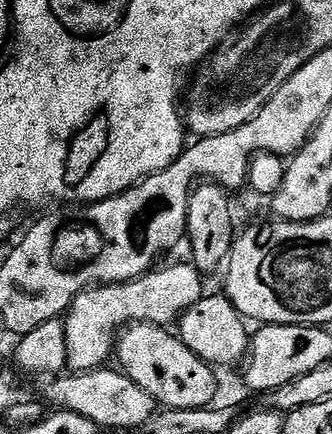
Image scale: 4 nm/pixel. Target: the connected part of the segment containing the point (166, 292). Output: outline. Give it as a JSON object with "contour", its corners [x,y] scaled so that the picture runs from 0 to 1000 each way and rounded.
{"contour":[[[557,606],[557,611],[506,611],[497,620],[482,618],[461,618],[455,629],[434,629],[401,647],[370,647],[361,657],[286,659],[220,689],[214,703],[205,705],[202,721],[187,733],[199,753],[199,818],[205,820],[199,841],[214,857],[265,859],[277,850],[304,848],[322,834],[313,829],[340,820],[355,770],[377,753],[413,744],[515,751],[515,740],[518,747],[539,742],[557,717],[617,682],[617,641],[587,611]]]}

